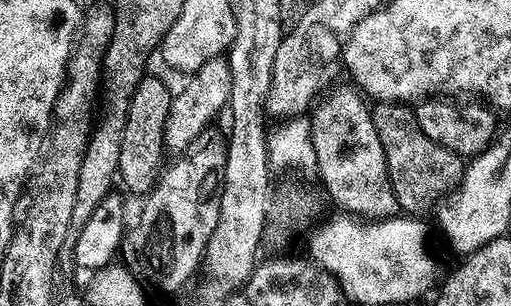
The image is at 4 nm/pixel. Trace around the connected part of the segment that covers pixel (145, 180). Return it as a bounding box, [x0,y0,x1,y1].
[119,77,174,197]

